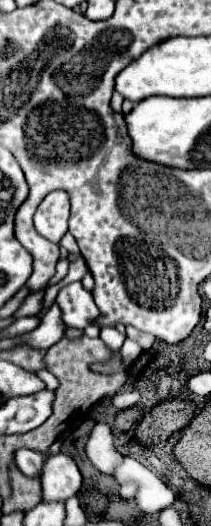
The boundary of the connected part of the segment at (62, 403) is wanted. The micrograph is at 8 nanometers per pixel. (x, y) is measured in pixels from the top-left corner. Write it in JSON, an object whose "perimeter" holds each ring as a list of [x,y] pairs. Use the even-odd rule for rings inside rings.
{"perimeter":[[[86,335],[78,337],[78,341],[66,341],[60,339],[58,343],[54,343],[50,349],[48,349],[48,355],[46,355],[46,365],[48,365],[48,371],[54,373],[60,381],[60,387],[56,391],[56,401],[54,401],[54,411],[52,415],[46,419],[46,425],[42,427],[40,433],[44,433],[44,429],[50,429],[50,431],[56,431],[60,425],[64,425],[70,417],[82,413],[82,411],[88,411],[96,401],[100,401],[102,397],[108,397],[108,395],[116,395],[120,391],[120,387],[126,383],[126,369],[130,367],[128,361],[122,361],[124,363],[124,371],[120,371],[118,375],[114,377],[104,377],[104,375],[96,375],[88,369],[88,365],[92,361],[106,361],[110,359],[110,351],[106,349],[106,345],[100,341],[100,339],[90,339]]]}

